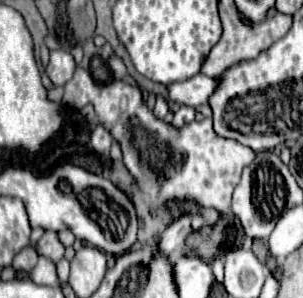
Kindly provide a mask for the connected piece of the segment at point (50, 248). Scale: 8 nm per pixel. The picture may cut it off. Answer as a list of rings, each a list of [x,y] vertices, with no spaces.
[[[52,230],[44,232],[44,236],[36,242],[36,250],[38,250],[38,254],[42,254],[54,262],[58,262],[64,256],[64,244],[60,242],[58,234]]]

